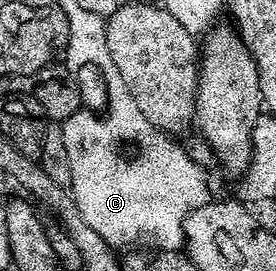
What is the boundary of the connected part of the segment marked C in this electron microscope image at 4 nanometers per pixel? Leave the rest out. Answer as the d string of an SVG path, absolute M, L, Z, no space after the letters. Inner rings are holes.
M109 56L102 58L98 68L104 74L107 86L107 104L104 109L104 120L95 111L81 108L61 121L60 133L65 143L66 154L70 163L71 182L69 184L70 194L79 208L82 218L86 224L99 237L114 248L119 248L142 236L149 235L158 245L161 251L181 251L184 245L183 222L187 216L209 199L205 174L197 164L126 164L124 159L128 156L122 151L121 146L128 144L128 137L131 134L136 136L136 128L132 128L132 120L138 120L143 116L138 102L131 97L118 66Z

